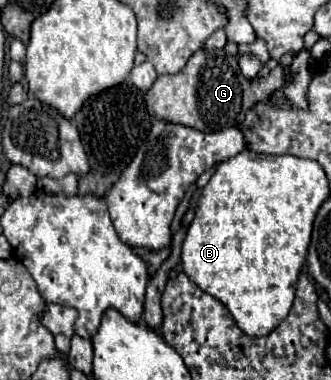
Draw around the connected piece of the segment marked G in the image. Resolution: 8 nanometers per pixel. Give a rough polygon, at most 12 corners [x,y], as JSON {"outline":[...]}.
{"outline":[[198,50],[158,76],[158,120],[218,132],[238,126],[284,82],[282,66],[250,82],[236,56]]}

